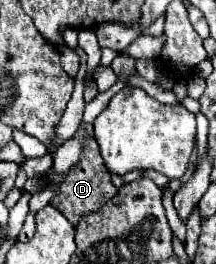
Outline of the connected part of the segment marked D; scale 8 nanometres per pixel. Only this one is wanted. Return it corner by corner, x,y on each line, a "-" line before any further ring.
86,138
84,146
82,146
82,156
80,160
64,174
56,174
52,168
44,174
46,182
50,184
58,184
60,190
58,194
50,200
50,204
54,208
58,208
74,226
78,224
78,218
82,218
82,214
94,214
94,210
100,210
110,198
114,198
114,194
118,192
118,188
112,184
108,170
102,164
102,156
98,152
98,144
94,138

